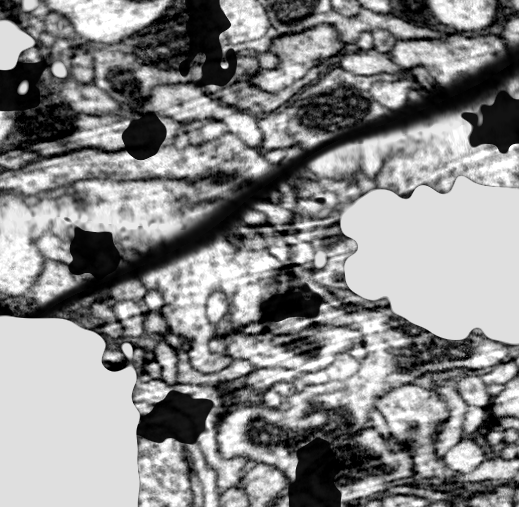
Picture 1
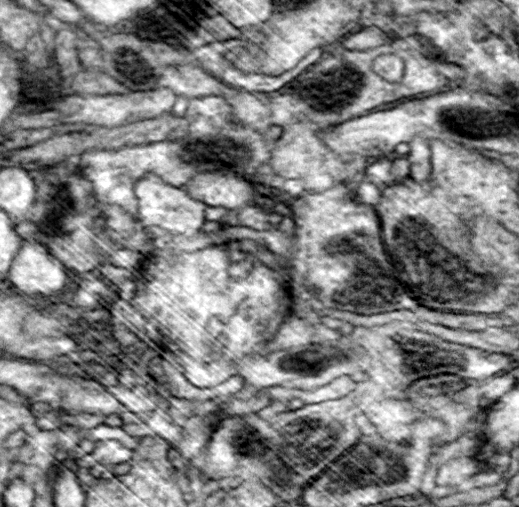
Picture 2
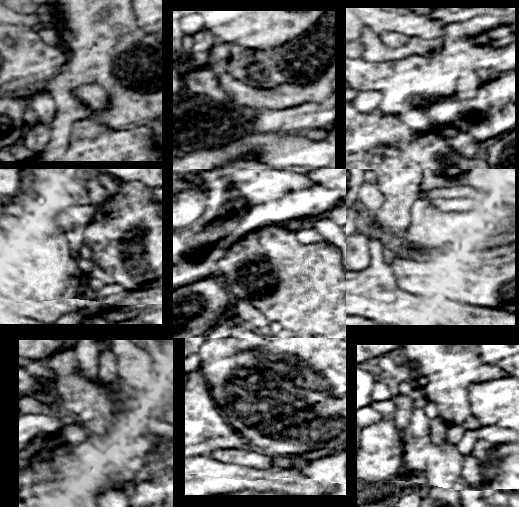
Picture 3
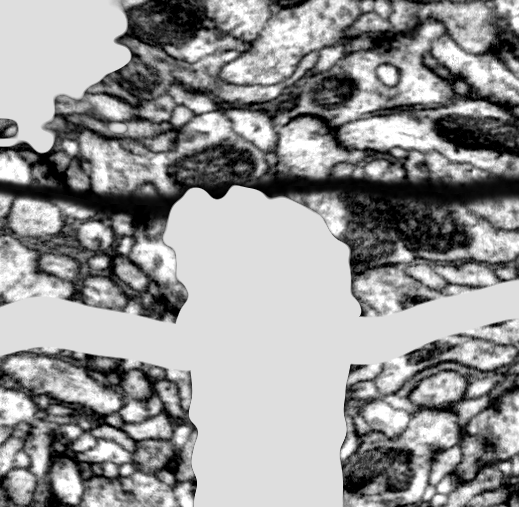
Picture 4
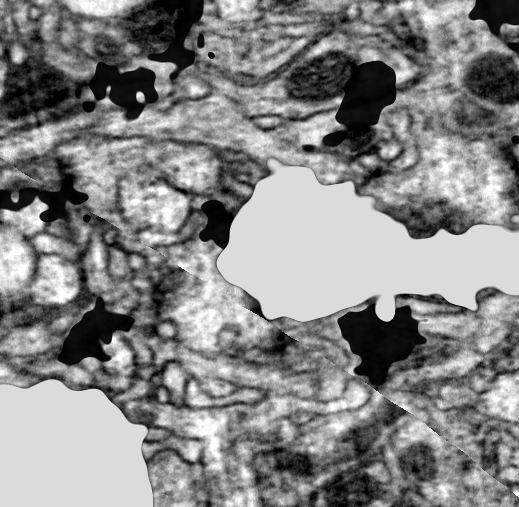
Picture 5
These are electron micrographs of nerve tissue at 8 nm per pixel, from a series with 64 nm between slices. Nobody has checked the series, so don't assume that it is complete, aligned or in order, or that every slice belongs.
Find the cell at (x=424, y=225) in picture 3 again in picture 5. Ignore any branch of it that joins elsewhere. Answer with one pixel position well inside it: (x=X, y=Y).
(x=240, y=56)

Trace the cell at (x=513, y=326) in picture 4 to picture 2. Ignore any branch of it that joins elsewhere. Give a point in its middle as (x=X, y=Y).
(x=496, y=341)

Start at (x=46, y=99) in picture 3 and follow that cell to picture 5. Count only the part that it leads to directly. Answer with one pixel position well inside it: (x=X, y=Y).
(x=401, y=123)

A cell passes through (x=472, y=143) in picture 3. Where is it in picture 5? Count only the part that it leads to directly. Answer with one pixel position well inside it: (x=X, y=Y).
(x=278, y=497)

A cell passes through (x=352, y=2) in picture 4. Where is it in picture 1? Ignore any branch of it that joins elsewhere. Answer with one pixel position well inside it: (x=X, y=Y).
(x=297, y=53)

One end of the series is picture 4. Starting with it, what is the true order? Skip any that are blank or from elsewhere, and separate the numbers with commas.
4, 2, 1, 5, 3

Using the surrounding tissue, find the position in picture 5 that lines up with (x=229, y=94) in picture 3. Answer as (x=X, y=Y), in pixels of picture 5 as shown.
(x=75, y=66)

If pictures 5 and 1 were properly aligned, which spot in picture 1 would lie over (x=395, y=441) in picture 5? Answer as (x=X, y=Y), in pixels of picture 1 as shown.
(x=386, y=415)

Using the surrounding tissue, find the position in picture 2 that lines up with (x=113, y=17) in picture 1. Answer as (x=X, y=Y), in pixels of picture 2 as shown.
(x=118, y=1)

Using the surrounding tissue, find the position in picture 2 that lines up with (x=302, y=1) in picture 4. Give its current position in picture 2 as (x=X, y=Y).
(x=304, y=0)

